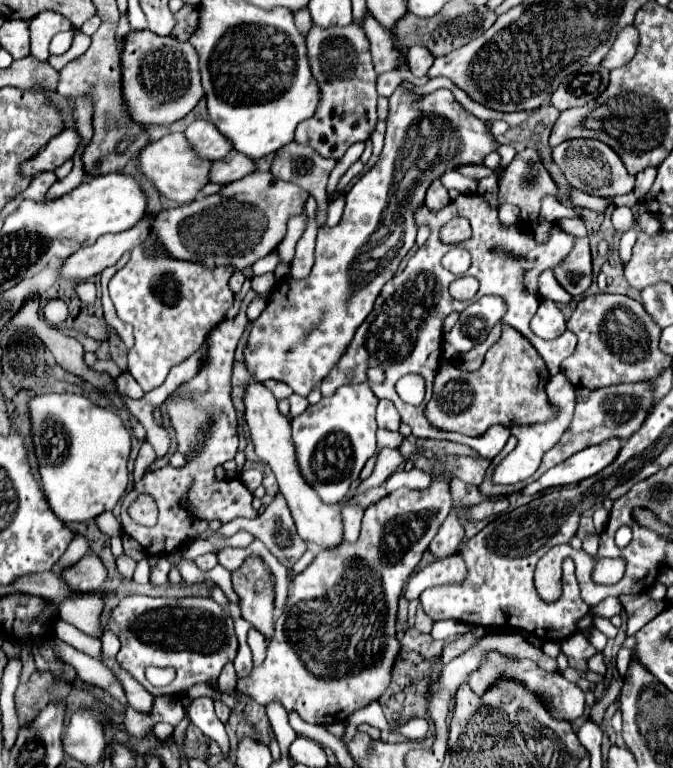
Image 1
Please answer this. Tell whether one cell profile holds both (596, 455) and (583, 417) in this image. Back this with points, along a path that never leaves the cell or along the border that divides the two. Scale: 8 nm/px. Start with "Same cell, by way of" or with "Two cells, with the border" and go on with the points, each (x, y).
Two cells, with the border (545, 473), (566, 461), (572, 455), (575, 455), (578, 451), (583, 451), (586, 447), (599, 445), (611, 438), (618, 438), (622, 441)

